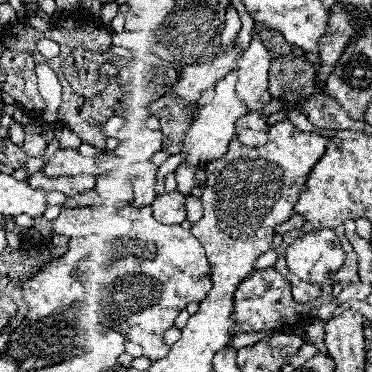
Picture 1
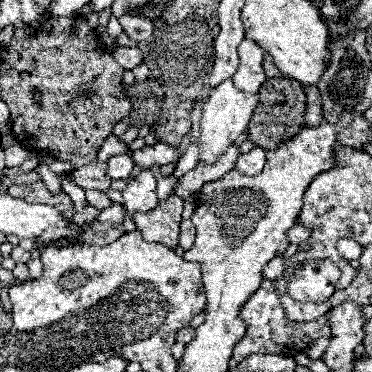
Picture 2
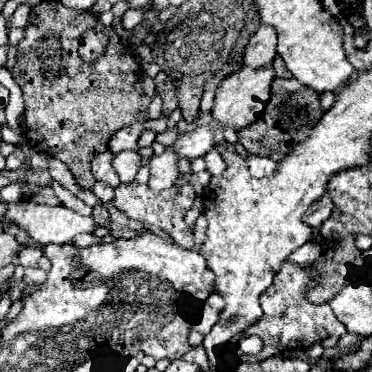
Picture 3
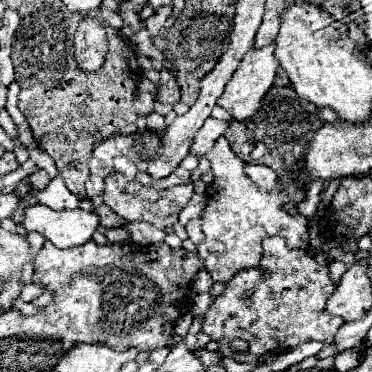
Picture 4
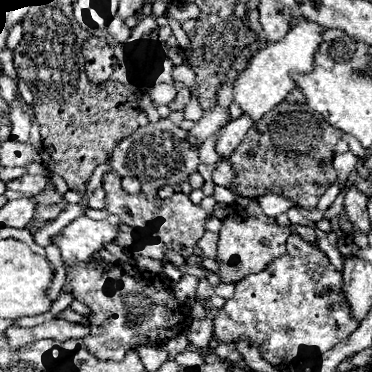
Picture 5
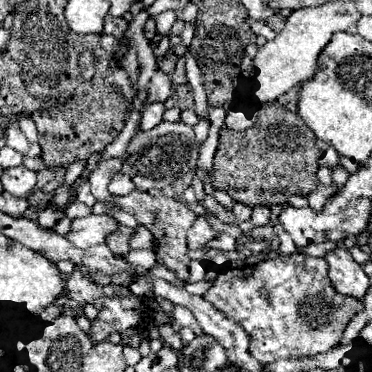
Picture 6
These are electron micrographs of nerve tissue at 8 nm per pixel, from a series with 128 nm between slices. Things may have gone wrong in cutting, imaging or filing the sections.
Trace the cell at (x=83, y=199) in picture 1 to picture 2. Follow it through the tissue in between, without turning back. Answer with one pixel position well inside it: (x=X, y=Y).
(x=87, y=215)

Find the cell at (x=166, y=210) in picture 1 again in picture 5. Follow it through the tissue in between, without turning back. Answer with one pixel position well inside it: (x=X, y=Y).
(x=179, y=223)

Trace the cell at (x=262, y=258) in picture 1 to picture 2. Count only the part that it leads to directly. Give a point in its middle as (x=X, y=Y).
(x=276, y=268)

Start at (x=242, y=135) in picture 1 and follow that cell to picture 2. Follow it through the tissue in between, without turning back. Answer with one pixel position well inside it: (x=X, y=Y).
(x=251, y=164)

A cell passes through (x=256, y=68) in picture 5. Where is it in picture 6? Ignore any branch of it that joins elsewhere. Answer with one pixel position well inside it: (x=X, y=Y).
(x=290, y=58)

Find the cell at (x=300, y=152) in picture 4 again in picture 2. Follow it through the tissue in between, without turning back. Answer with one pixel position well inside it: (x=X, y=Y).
(x=281, y=114)

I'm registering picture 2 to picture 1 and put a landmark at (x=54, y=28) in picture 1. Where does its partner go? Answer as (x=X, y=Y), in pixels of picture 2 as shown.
(x=41, y=44)

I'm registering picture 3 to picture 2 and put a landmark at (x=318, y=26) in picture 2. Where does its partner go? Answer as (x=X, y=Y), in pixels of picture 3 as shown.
(x=323, y=22)

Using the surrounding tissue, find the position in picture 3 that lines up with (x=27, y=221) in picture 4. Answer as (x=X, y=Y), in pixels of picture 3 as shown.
(x=35, y=221)

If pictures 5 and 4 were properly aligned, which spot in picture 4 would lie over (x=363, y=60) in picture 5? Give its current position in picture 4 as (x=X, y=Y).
(x=355, y=47)

